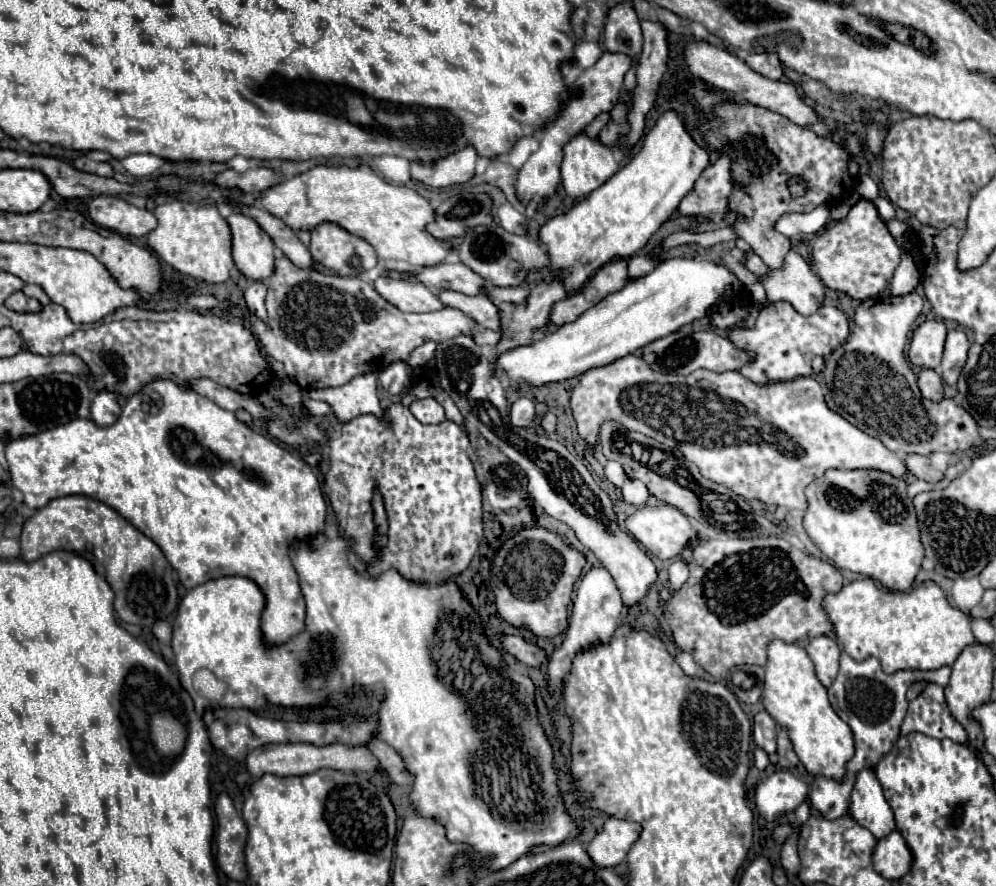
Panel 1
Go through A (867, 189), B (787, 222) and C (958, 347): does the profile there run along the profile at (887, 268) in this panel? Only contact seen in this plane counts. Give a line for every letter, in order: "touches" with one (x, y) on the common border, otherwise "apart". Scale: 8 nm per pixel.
A: touches (868, 198)
B: touches (822, 230)
C: apart

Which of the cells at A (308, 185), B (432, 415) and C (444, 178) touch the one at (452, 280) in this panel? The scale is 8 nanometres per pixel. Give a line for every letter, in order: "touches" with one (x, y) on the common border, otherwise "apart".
A: touches (429, 265)
B: apart
C: apart

